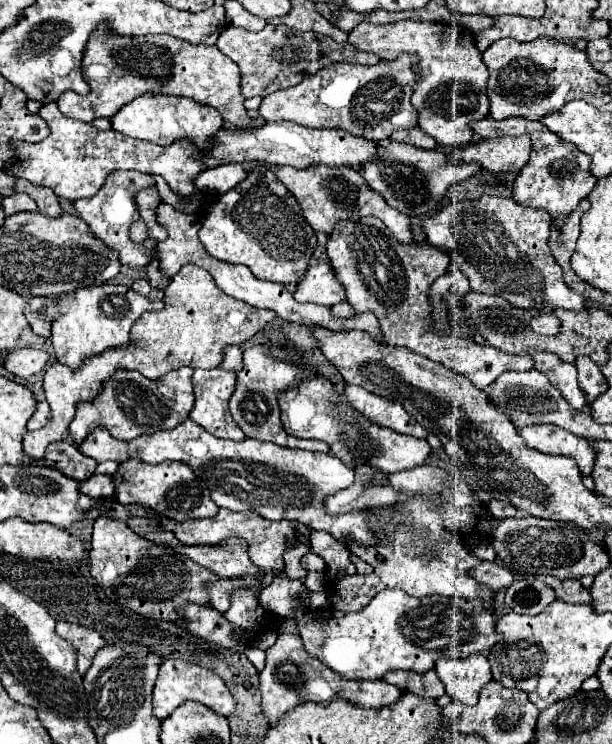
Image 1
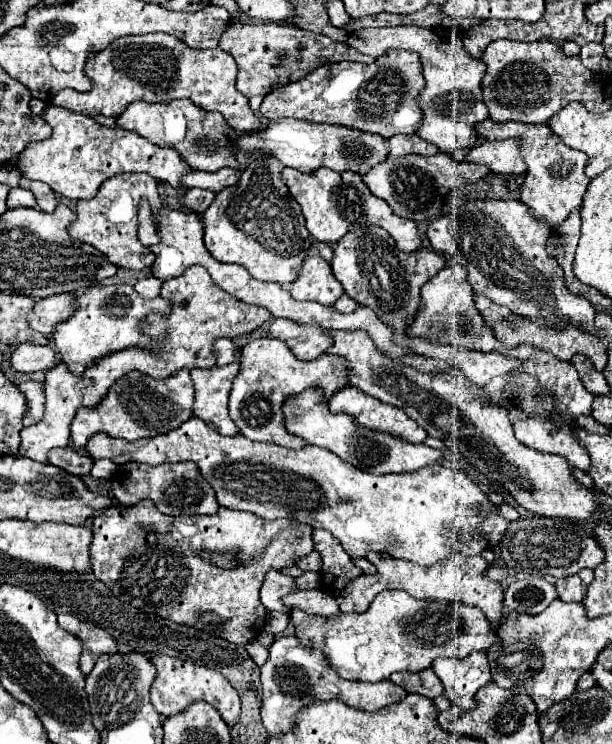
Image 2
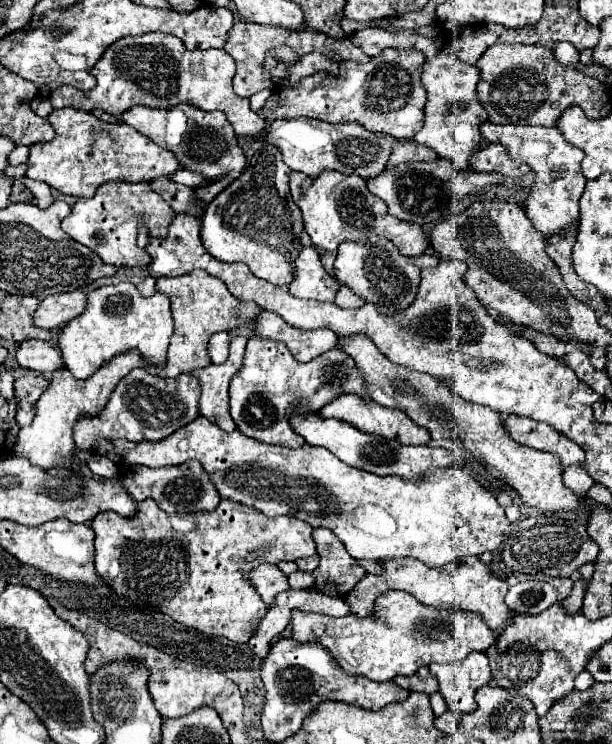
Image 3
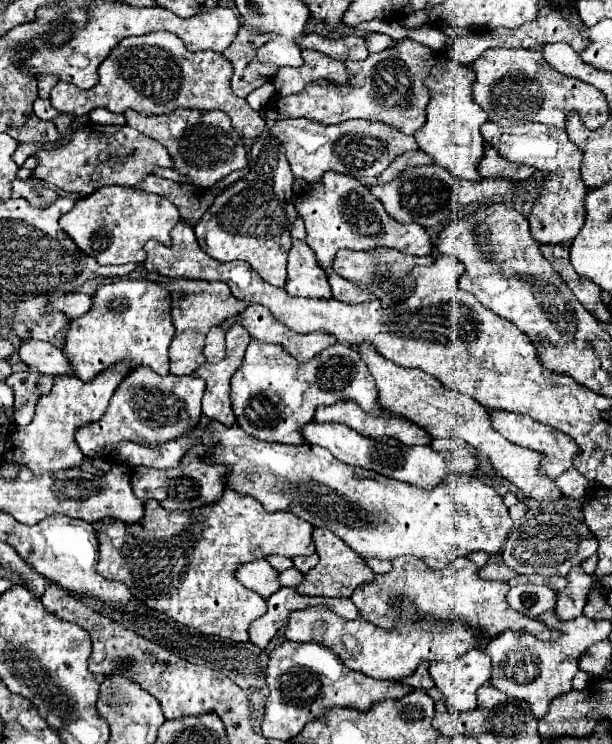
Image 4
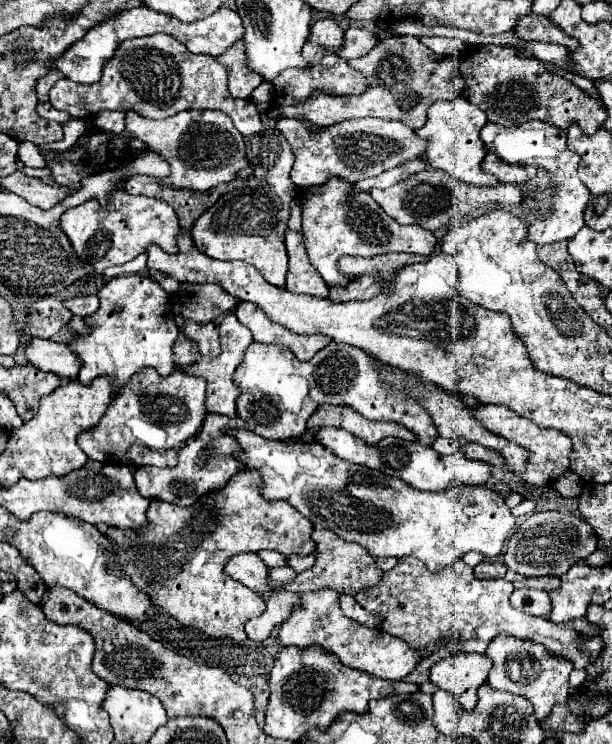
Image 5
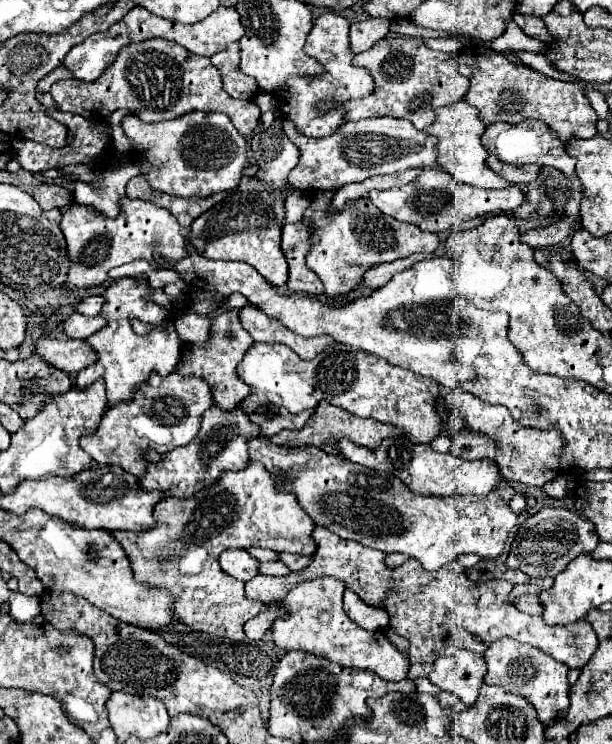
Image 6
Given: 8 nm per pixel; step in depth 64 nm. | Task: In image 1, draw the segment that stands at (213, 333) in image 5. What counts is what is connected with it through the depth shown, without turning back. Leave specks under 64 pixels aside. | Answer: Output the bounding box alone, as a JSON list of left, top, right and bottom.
[222,346,244,372]

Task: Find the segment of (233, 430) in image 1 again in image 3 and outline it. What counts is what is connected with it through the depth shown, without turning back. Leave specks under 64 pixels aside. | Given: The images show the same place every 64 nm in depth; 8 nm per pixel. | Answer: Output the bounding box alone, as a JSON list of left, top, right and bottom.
[192,336,246,432]

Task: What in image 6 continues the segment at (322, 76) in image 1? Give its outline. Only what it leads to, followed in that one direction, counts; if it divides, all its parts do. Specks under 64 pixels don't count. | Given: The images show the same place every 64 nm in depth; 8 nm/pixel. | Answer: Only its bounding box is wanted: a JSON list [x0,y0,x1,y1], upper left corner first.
[340,36,470,130]

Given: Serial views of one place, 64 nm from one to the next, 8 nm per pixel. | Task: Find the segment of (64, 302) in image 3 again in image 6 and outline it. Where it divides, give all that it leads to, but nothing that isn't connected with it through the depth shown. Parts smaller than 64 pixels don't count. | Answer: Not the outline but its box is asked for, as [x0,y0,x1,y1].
[74,296,104,316]

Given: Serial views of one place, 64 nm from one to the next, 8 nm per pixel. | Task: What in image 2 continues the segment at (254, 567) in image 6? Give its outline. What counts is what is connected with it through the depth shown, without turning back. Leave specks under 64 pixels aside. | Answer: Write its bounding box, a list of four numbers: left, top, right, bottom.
[260,570,296,612]

